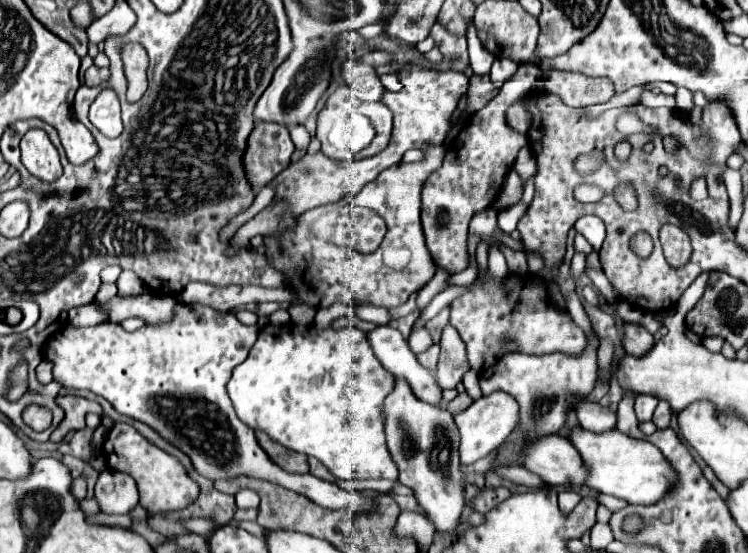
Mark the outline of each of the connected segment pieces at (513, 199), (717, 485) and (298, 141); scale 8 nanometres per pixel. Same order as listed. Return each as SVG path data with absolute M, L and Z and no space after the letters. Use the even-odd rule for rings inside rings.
M509 171L509 175L505 177L505 183L503 183L503 189L501 189L501 195L499 199L493 203L495 209L503 209L503 207L509 207L509 205L517 205L521 201L521 177L517 175L517 171Z
M705 467L705 469L703 469L703 475L707 477L707 481L713 485L713 489L715 489L723 499L729 495L729 489L727 489L727 487L725 487L717 477L715 477L715 473L713 473L709 467Z
M293 125L293 127L289 127L289 133L291 133L291 139L293 139L293 143L295 143L297 149L305 149L305 147L309 145L311 135L307 133L307 129L305 129L303 125Z

